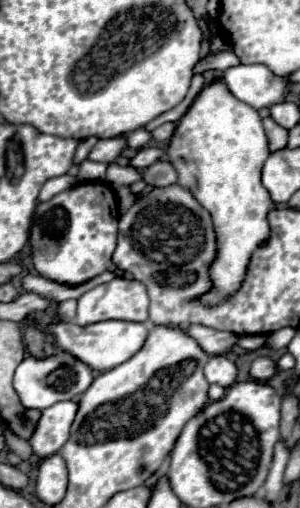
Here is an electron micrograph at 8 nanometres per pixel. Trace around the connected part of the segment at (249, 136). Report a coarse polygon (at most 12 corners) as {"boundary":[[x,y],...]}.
{"boundary":[[222,80],[178,122],[168,160],[210,212],[202,304],[240,290],[270,238],[258,112]]}

